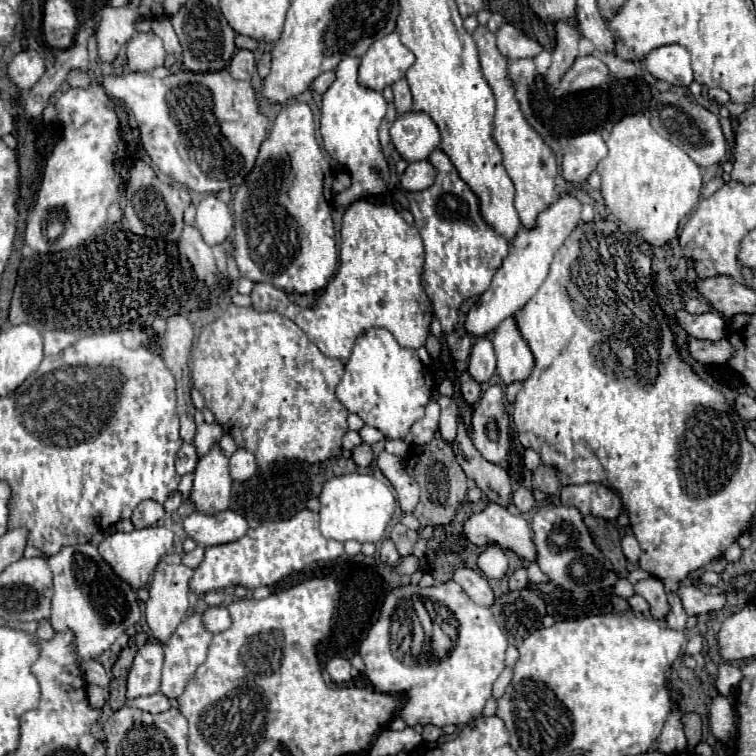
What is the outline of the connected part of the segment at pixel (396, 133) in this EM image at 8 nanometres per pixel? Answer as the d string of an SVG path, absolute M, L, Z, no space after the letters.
M407 112L393 122L391 140L403 160L427 160L429 154L439 146L439 130L427 114Z

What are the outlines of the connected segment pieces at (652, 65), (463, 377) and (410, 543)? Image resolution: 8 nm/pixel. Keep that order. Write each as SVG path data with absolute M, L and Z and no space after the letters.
M667 44L649 52L649 56L645 58L645 68L657 80L663 80L669 84L679 84L687 88L693 82L691 56L687 48L679 44Z
M461 372L459 374L459 386L461 386L461 394L465 398L467 404L475 404L481 398L481 388L479 384L469 376L469 372Z
M395 524L389 532L389 538L395 542L401 556L409 556L409 554L413 554L413 546L417 544L419 534L415 530L409 530L403 524Z

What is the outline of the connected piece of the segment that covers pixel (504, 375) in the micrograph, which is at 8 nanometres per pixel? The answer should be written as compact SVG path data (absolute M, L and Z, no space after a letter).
M513 318L503 320L495 334L493 346L496 354L496 373L501 378L501 384L523 382L529 378L533 370L533 354L527 342L521 338L517 324Z

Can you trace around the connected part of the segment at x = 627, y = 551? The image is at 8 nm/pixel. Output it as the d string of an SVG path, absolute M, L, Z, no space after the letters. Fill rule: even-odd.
M625 536L621 540L621 548L623 548L623 554L627 556L627 560L633 564L637 564L641 556L641 548L639 548L639 542L635 536Z

